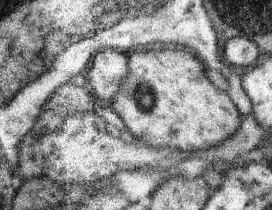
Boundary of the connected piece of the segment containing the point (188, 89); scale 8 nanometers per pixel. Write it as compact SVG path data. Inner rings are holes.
M149 47L133 50L128 54L128 74L111 100L111 107L125 124L125 128L146 147L178 147L181 151L207 149L219 145L243 121L239 110L227 92L216 88L207 75L207 68L196 56L184 50Z

